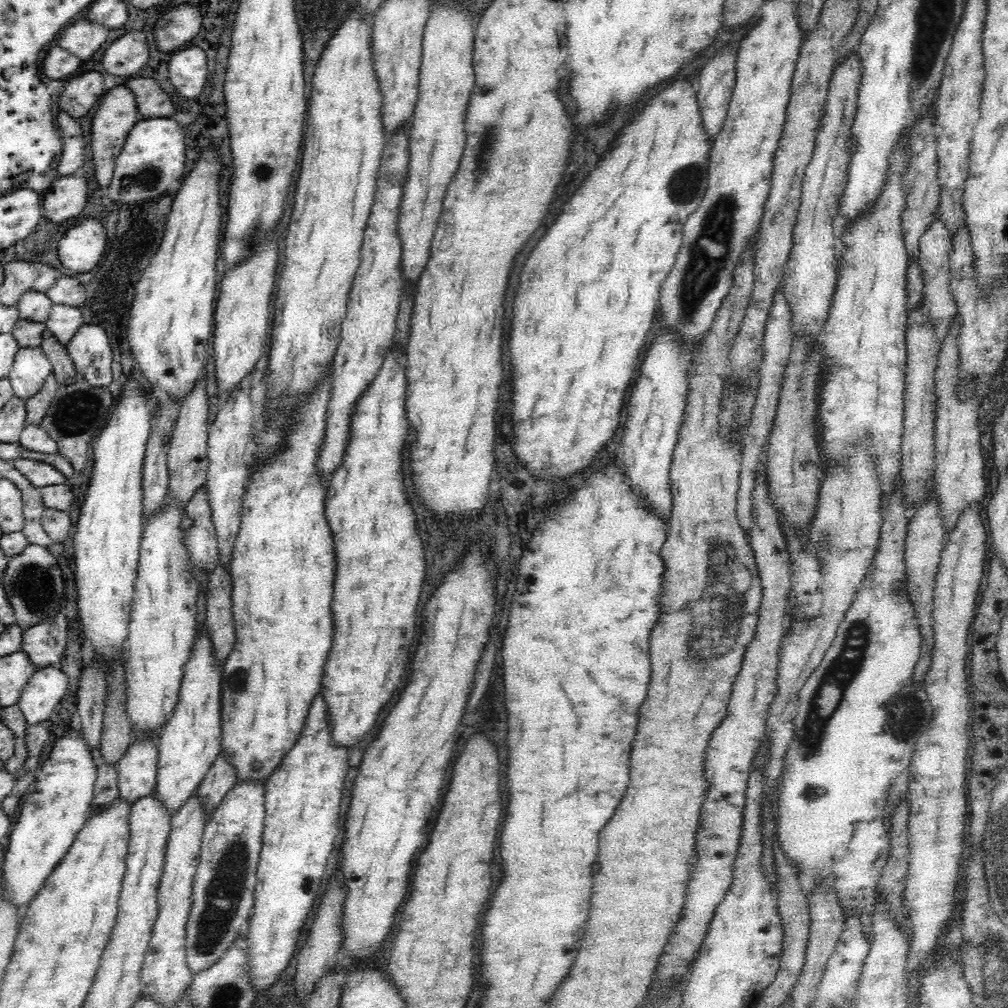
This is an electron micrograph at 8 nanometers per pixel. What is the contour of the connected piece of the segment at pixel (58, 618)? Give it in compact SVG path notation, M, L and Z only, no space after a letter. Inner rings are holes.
M58 610L56 614L52 614L52 618L24 630L21 648L35 664L36 670L59 666L66 650L69 628L68 620Z

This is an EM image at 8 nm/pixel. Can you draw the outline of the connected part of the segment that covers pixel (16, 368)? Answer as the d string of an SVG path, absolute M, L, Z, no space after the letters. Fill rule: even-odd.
M40 347L19 348L8 378L14 397L23 401L32 398L52 373L52 363Z

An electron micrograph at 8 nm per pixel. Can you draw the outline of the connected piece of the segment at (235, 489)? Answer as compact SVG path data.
M236 386L236 389L228 394L226 406L218 411L216 419L209 428L207 442L209 465L205 488L207 488L209 508L212 509L219 564L224 566L224 569L232 565L232 550L239 534L242 517L244 487L247 482L244 453L254 426L254 404L250 394L250 389Z

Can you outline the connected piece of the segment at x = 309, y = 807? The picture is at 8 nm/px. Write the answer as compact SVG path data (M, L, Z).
M324 682L321 683L319 696L312 702L298 742L266 782L255 903L247 921L245 940L247 973L256 996L262 996L268 988L272 988L280 972L292 960L302 932L300 926L306 922L308 912L314 906L327 858L334 850L349 759L348 754L332 754L332 750L324 746L324 742L328 742L328 734L324 734L324 710L320 710L323 697Z

